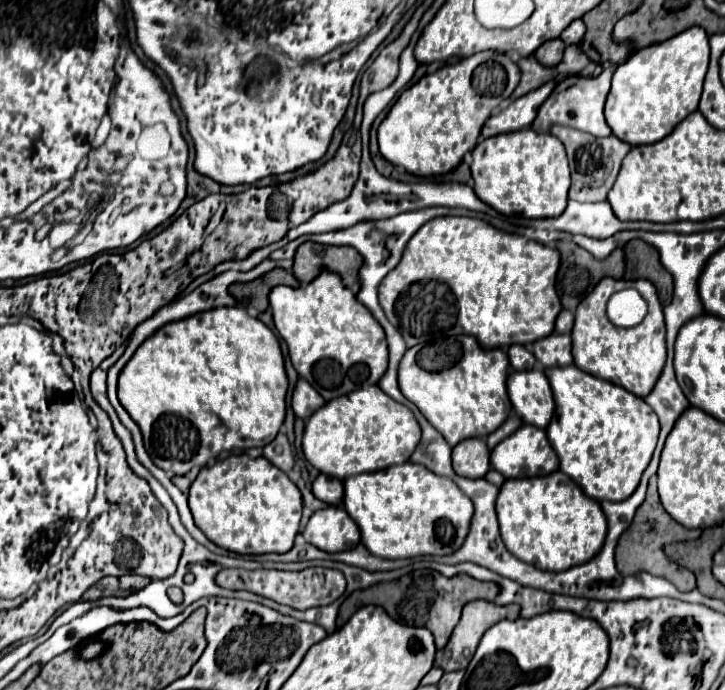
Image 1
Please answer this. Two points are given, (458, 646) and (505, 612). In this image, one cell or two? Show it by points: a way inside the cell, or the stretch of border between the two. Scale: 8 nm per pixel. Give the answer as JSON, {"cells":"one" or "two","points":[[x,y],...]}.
{"cells":"one","points":[[458,645]]}

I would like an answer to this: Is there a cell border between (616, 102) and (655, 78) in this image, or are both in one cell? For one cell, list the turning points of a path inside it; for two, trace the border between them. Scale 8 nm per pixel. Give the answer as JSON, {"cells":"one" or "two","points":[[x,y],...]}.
{"cells":"one","points":[[641,104]]}

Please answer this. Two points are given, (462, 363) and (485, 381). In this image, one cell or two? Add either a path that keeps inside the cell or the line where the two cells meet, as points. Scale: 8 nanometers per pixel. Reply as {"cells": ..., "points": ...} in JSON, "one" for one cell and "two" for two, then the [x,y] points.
{"cells":"one","points":[[480,373]]}

